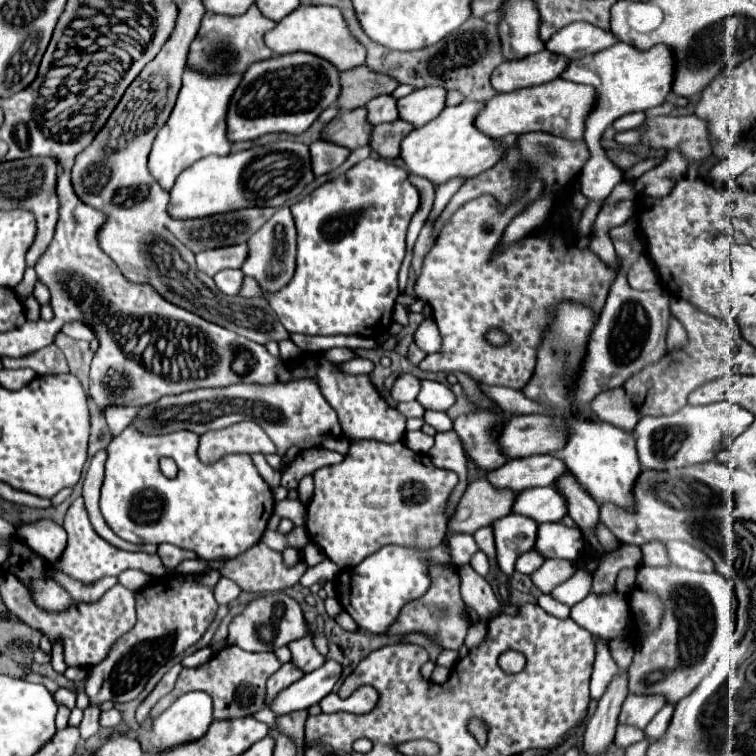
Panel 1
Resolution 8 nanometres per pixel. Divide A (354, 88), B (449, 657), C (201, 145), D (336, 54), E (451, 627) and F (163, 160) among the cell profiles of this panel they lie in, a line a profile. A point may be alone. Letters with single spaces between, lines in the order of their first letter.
A
B
C F
D
E

